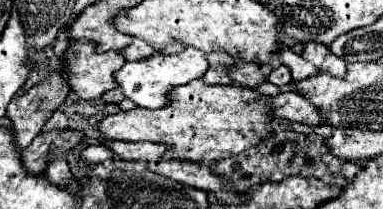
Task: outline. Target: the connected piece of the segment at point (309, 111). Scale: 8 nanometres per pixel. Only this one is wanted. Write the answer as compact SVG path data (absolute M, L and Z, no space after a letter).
M282 92L278 96L272 96L270 106L274 108L272 114L278 118L296 120L296 122L302 122L308 126L320 124L320 114L314 110L312 104L308 104L306 98L302 98L296 92Z

